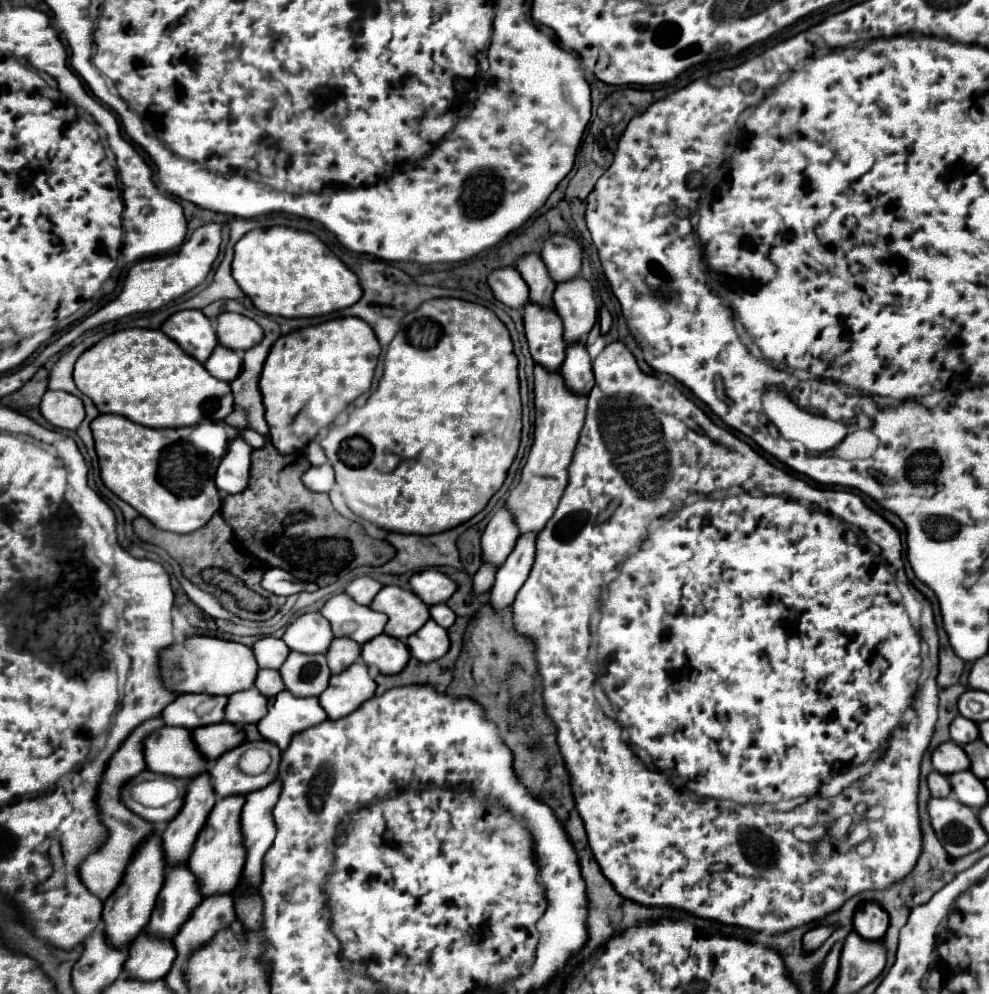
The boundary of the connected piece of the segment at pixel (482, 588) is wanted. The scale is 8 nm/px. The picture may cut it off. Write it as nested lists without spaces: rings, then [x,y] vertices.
[[[484,562],[484,564],[480,566],[480,570],[474,574],[474,592],[476,592],[476,594],[482,594],[482,592],[486,592],[486,590],[492,588],[496,570],[498,570],[498,568],[496,568],[494,564],[488,564],[488,562]]]

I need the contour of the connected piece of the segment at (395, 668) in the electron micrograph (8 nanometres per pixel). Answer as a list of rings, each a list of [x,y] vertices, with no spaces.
[[[378,634],[362,646],[362,660],[368,666],[376,666],[382,674],[398,674],[410,660],[410,650],[406,642],[390,638],[388,634]]]

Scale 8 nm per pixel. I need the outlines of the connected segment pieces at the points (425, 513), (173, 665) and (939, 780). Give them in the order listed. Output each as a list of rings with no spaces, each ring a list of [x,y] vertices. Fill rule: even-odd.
[[[434,298],[424,302],[418,310],[410,312],[402,320],[402,328],[396,338],[390,342],[384,362],[384,374],[378,382],[378,390],[374,390],[368,402],[362,408],[354,408],[350,418],[342,426],[332,426],[326,438],[320,440],[320,446],[326,452],[326,458],[336,470],[336,482],[342,488],[342,496],[346,506],[360,518],[388,530],[402,534],[438,534],[450,530],[472,516],[476,516],[490,496],[502,486],[510,464],[516,458],[520,446],[522,432],[522,404],[520,404],[520,386],[518,386],[518,360],[512,352],[512,340],[506,326],[498,320],[498,316],[482,304],[466,302],[458,298]]]
[[[188,636],[184,642],[174,642],[160,652],[160,678],[166,690],[182,694],[210,694],[230,696],[254,686],[258,664],[254,652],[238,642],[212,638],[212,636]]]
[[[932,770],[930,774],[928,774],[928,788],[930,788],[930,794],[934,796],[934,798],[946,798],[946,796],[950,796],[950,784],[948,784],[948,778],[946,776],[942,776],[940,772],[936,772],[936,770]]]

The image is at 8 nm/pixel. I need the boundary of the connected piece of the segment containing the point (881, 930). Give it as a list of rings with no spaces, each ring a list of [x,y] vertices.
[[[866,902],[854,914],[854,930],[866,940],[880,940],[886,934],[890,918],[876,902]]]

